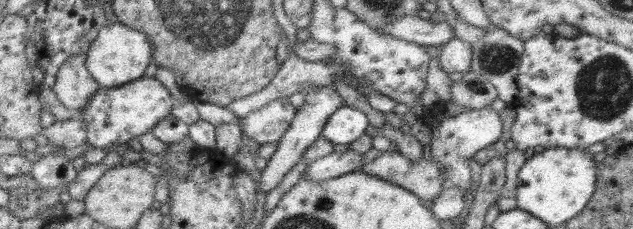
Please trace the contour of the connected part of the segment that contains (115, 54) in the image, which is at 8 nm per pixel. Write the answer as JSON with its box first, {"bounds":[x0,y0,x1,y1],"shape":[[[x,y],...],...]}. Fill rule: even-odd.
{"bounds":[87,22,154,88],"shape":[[[110,22],[102,28],[98,39],[89,49],[87,66],[102,86],[115,88],[144,77],[154,59],[153,42],[145,33],[142,33],[142,30],[134,29],[122,22]]]}

